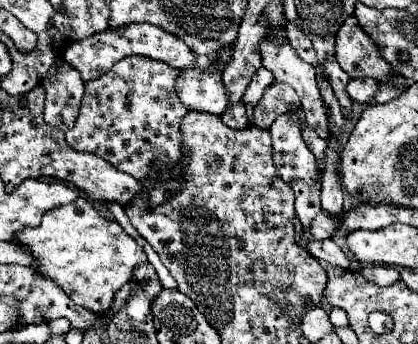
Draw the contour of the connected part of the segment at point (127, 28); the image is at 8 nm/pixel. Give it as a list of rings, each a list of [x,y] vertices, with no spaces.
[[[131,23],[131,25],[123,25],[119,29],[107,29],[99,35],[93,35],[91,39],[73,43],[71,47],[65,49],[63,59],[67,61],[67,65],[71,65],[73,69],[77,69],[81,73],[83,81],[91,81],[91,79],[97,79],[103,73],[107,73],[117,61],[131,57],[131,55],[141,55],[141,57],[149,57],[155,61],[163,61],[177,69],[195,67],[193,51],[179,37],[175,37],[155,25],[149,25],[149,23]]]

